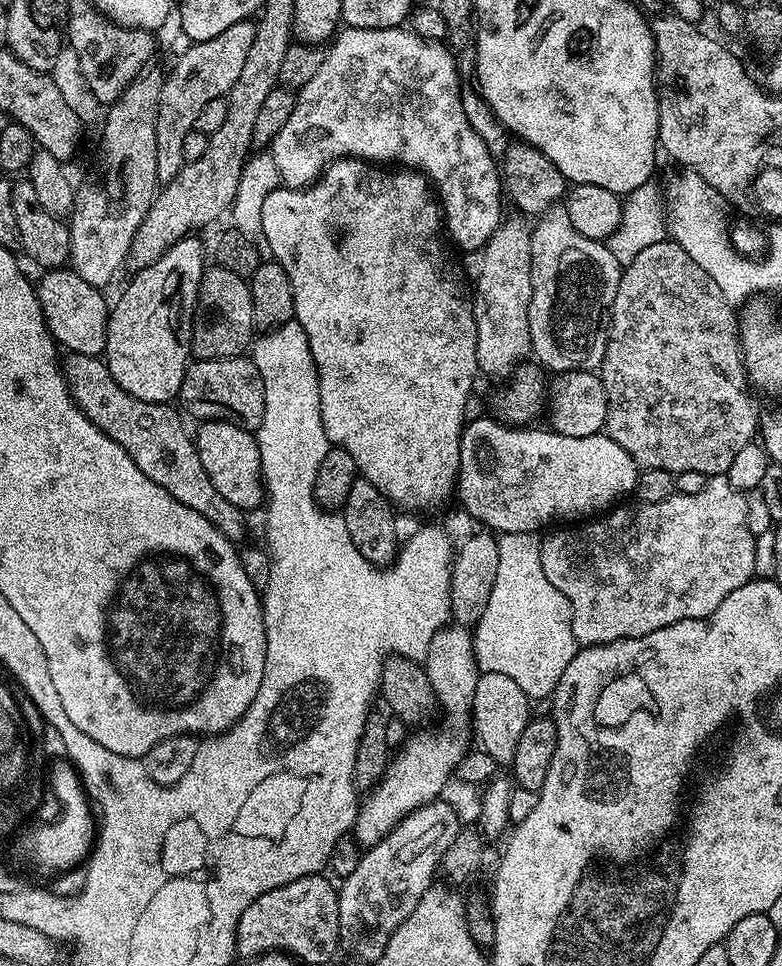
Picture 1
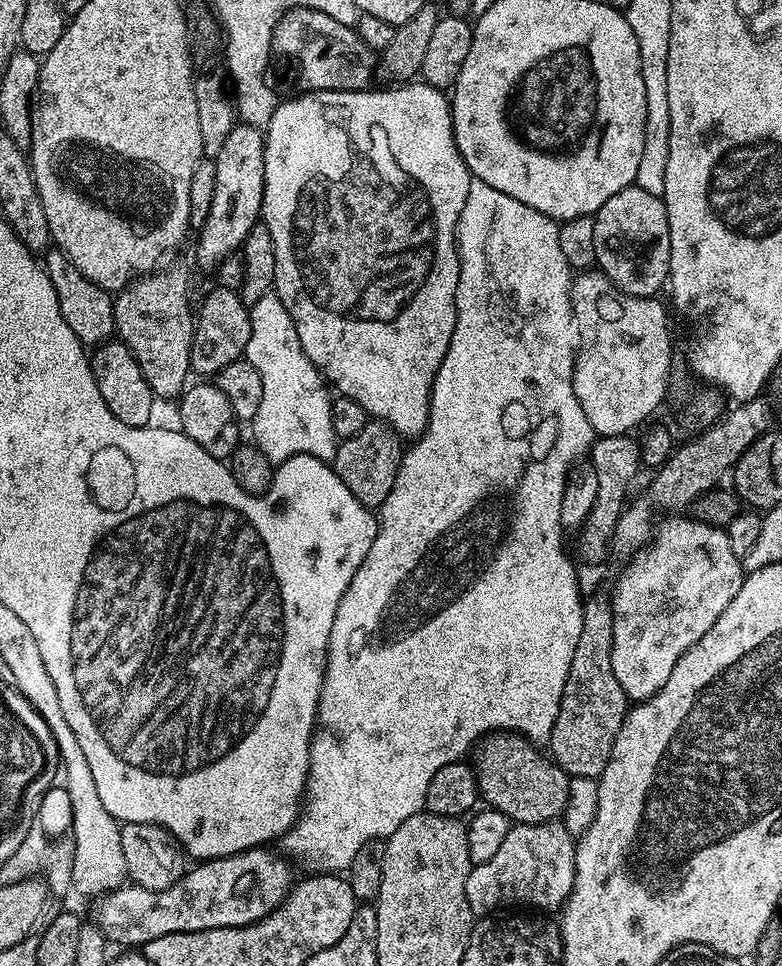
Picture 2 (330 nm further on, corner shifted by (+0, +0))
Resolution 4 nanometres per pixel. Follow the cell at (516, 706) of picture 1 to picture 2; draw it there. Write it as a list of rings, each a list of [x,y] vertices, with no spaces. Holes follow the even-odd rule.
[[[513,823],[501,849],[490,858],[490,862],[473,865],[467,876],[466,898],[472,914],[478,918],[499,911],[506,904],[537,904],[545,908],[540,910],[552,914],[572,892],[575,877],[576,840],[563,823]]]

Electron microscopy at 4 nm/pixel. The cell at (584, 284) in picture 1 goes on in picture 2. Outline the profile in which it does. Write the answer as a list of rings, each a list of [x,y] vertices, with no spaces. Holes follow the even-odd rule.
[[[584,270],[573,279],[572,282],[572,313],[576,319],[576,335],[578,337],[578,347],[576,349],[576,365],[572,370],[572,381],[574,382],[574,394],[590,422],[593,433],[597,437],[601,436],[627,436],[639,426],[643,420],[648,420],[656,412],[656,407],[664,400],[664,395],[668,392],[668,375],[672,372],[672,332],[668,329],[669,309],[660,301],[660,298],[650,296],[631,296],[626,294],[611,278],[604,275],[599,270]]]

